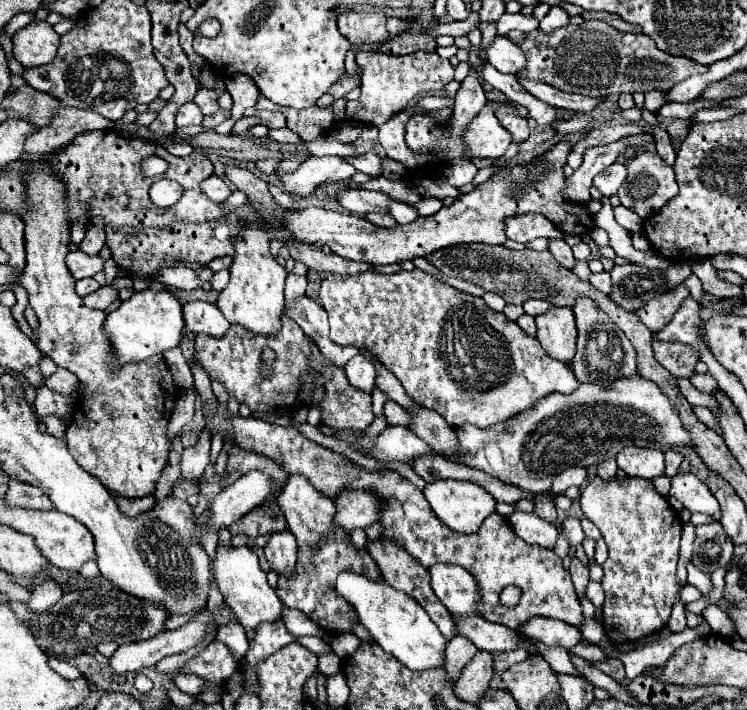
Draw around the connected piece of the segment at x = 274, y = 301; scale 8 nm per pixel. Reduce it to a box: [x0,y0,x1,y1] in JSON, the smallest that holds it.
[217,221,287,335]

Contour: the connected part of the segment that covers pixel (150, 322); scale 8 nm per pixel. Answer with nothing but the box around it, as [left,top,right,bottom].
[105,289,183,369]

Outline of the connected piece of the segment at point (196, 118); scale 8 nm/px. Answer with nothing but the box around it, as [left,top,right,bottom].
[175,103,203,127]

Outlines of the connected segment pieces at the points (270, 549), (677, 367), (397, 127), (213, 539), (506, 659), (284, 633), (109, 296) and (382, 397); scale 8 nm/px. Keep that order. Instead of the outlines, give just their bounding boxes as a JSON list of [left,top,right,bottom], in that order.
[[265,529,297,575],[653,341,699,377],[379,111,427,171],[201,531,217,559],[489,649,529,689],[243,621,297,691],[83,285,119,311],[371,387,387,417]]

